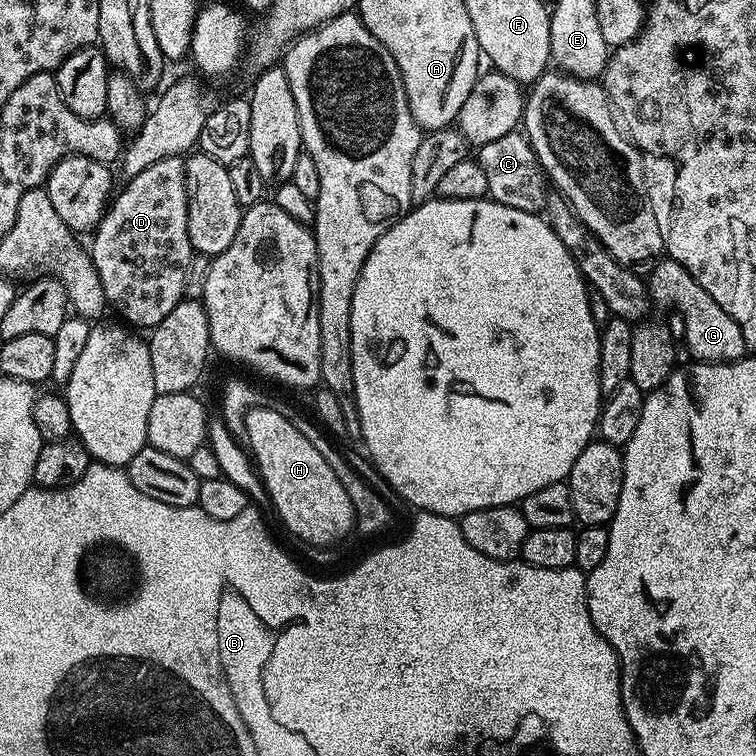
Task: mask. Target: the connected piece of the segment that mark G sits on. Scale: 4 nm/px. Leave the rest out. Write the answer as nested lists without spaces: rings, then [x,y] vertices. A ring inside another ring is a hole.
[[[671,258],[661,259],[653,263],[652,277],[647,277],[646,283],[653,301],[669,300],[676,304],[675,311],[684,317],[686,322],[686,334],[684,340],[688,348],[693,352],[695,359],[709,364],[731,364],[736,360],[743,360],[746,356],[744,339],[740,324],[698,286],[696,279],[689,274],[678,261]]]

